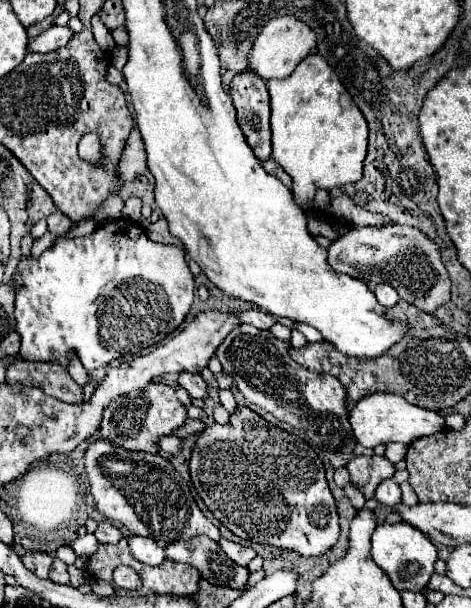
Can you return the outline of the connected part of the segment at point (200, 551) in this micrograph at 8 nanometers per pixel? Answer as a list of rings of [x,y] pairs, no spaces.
[[[204,536],[172,542],[164,550],[166,558],[194,566],[196,570],[200,570],[202,578],[206,578],[212,584],[244,588],[248,582],[248,568],[236,566],[236,562],[232,562],[222,552],[218,542],[208,540]]]

